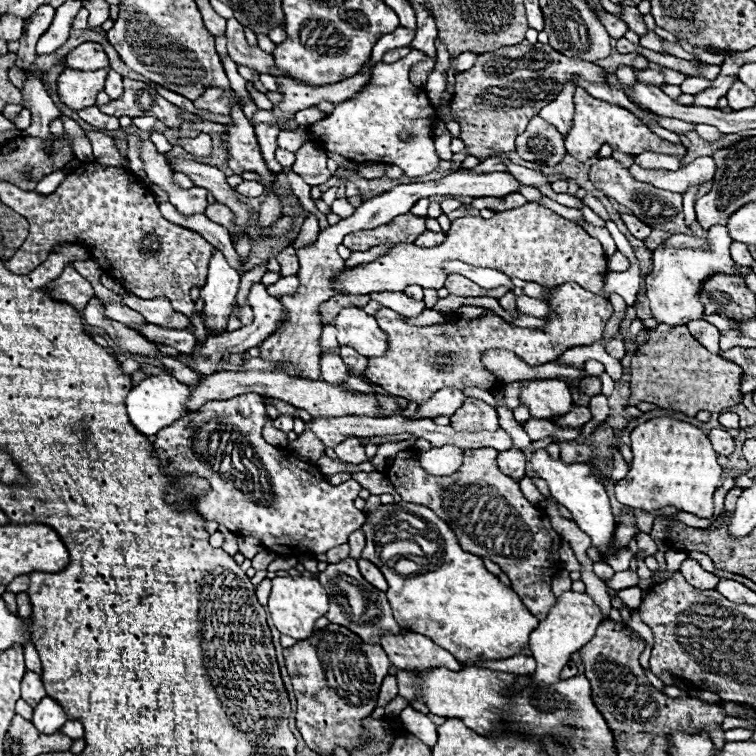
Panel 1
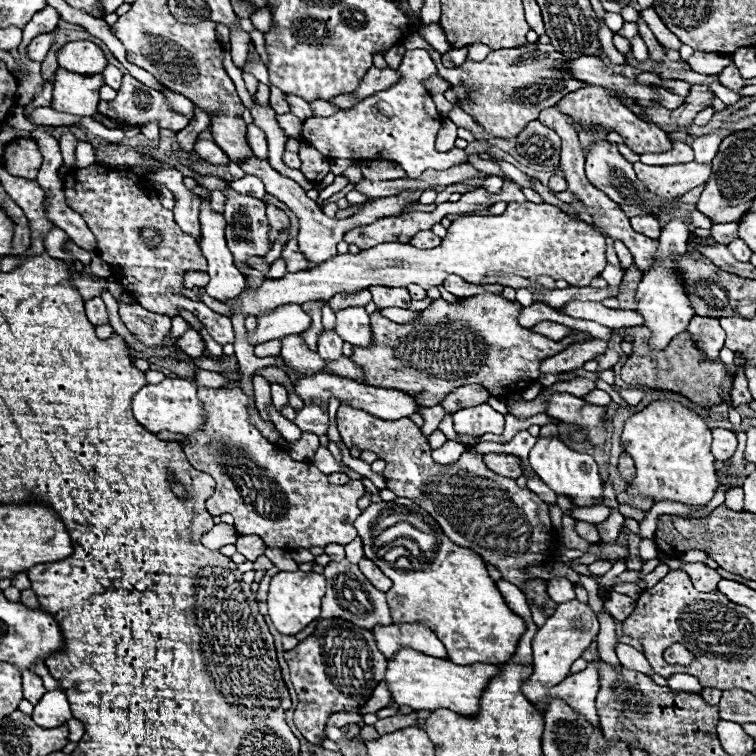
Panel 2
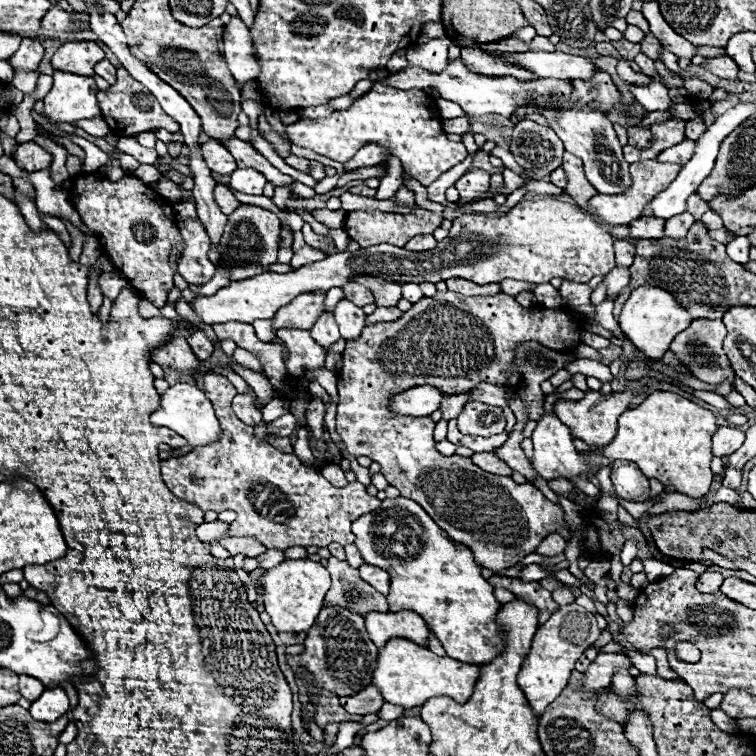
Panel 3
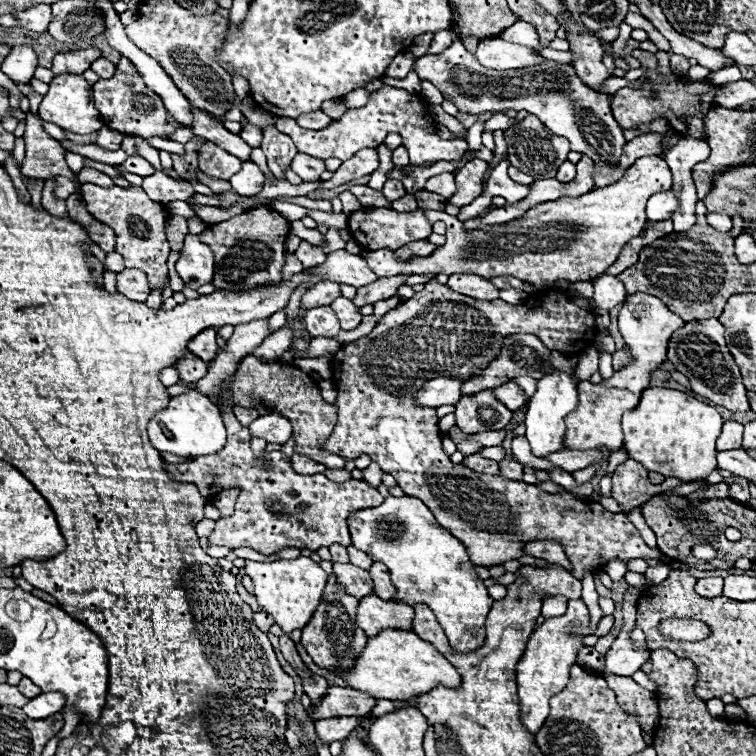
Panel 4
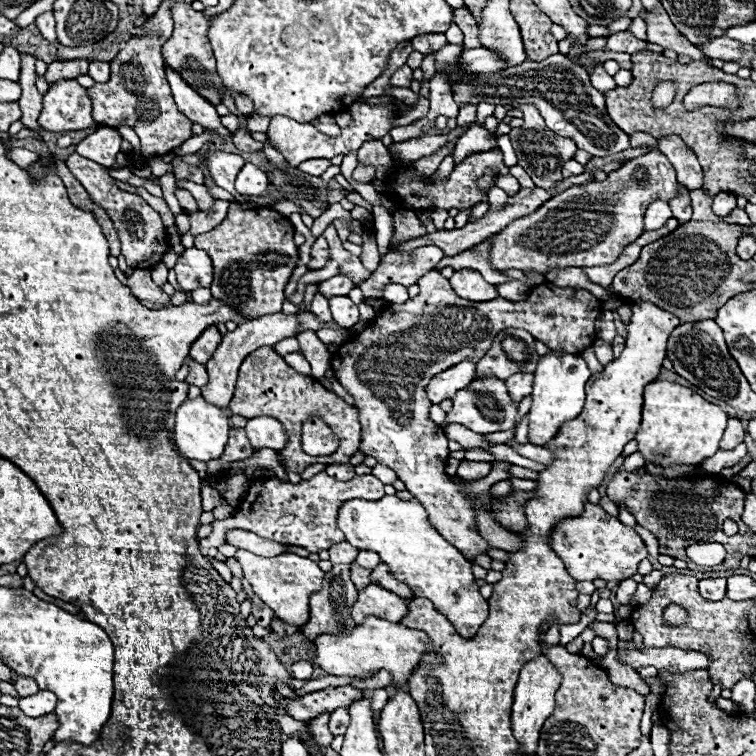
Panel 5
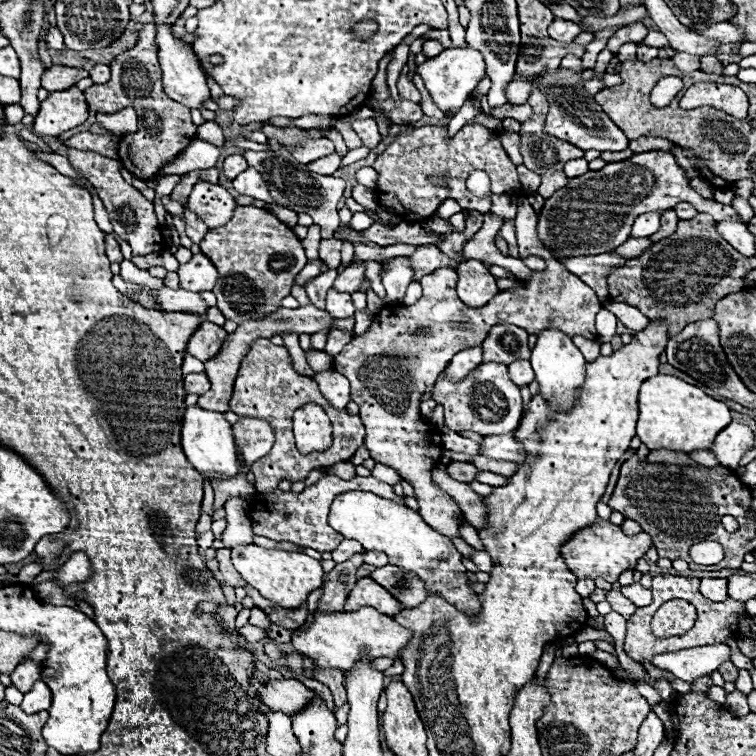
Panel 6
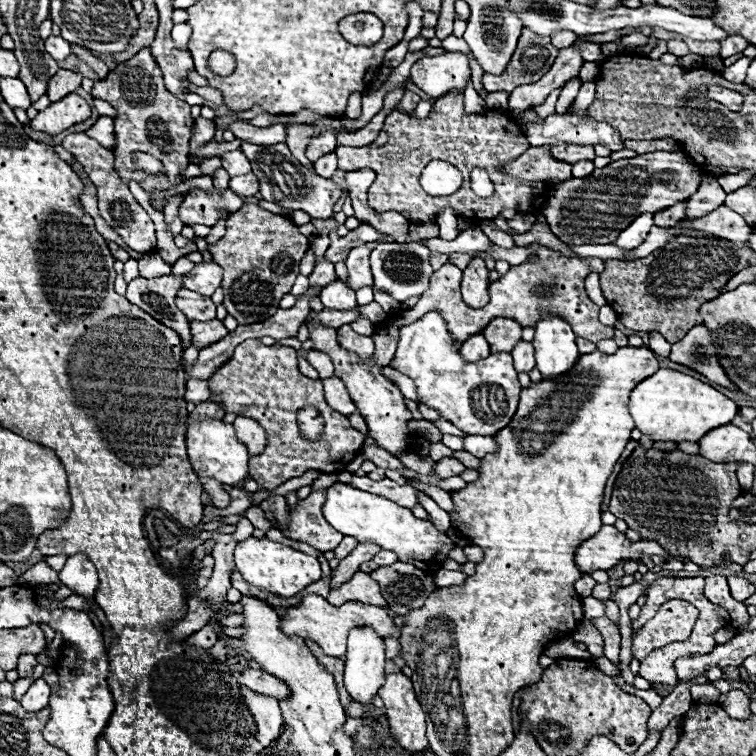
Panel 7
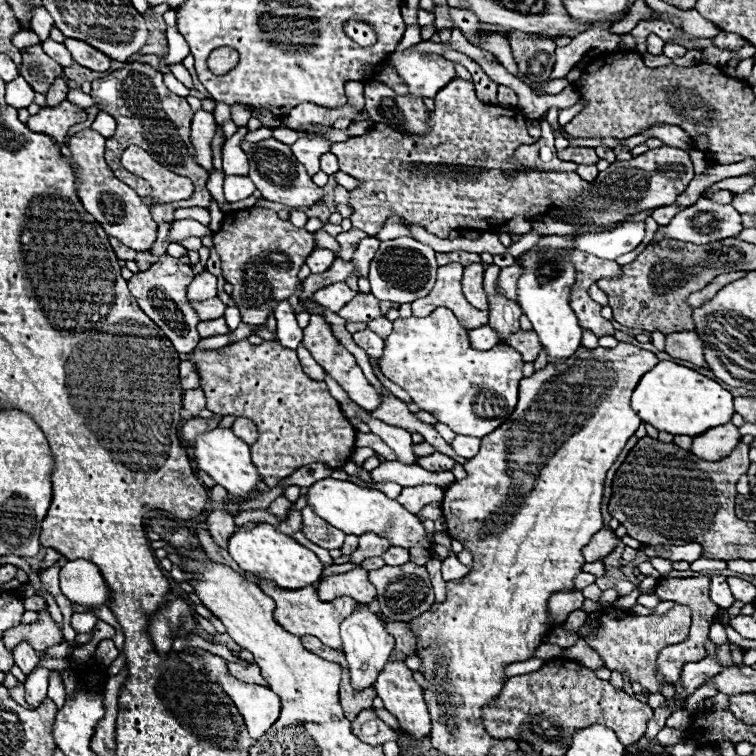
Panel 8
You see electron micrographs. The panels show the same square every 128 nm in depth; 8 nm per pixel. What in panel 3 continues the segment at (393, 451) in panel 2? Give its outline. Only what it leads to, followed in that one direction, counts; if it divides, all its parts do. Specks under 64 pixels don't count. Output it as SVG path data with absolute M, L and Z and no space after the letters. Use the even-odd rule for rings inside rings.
M436 292L436 296L422 298L420 302L416 302L396 322L368 324L358 338L358 348L354 348L354 340L350 340L352 348L350 342L346 342L346 350L342 352L344 366L338 372L340 400L336 414L336 430L350 456L354 458L368 456L374 462L378 462L390 486L398 488L402 496L410 496L410 500L418 502L432 516L432 520L438 520L436 524L442 530L446 530L446 534L454 542L466 544L474 552L474 558L482 568L490 568L498 576L504 576L504 570L518 564L524 556L536 552L536 548L548 534L558 532L564 538L568 538L570 532L562 520L564 510L552 504L532 484L516 484L512 478L484 472L470 458L464 456L450 458L442 456L436 450L434 442L434 422L430 422L428 418L396 416L394 412L388 410L388 398L422 384L430 384L446 394L468 392L480 382L488 382L502 388L516 388L518 386L514 384L514 372L518 372L518 368L514 366L516 344L532 340L550 350L562 352L579 345L583 331L582 320L572 317L562 308L549 309L542 306L522 308L512 296L504 292L500 292L498 296L478 298L458 296L456 292ZM420 454L424 454L424 468L418 468L418 472L410 472L408 464L422 458Z

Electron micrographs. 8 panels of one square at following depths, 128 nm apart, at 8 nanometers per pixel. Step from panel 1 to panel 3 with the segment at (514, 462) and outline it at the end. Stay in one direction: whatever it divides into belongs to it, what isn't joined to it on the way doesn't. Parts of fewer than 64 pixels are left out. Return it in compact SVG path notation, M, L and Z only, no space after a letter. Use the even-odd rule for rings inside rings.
M476 452L472 456L472 462L478 464L482 470L498 474L498 476L512 476L512 472L514 472L504 460L494 456L494 452Z

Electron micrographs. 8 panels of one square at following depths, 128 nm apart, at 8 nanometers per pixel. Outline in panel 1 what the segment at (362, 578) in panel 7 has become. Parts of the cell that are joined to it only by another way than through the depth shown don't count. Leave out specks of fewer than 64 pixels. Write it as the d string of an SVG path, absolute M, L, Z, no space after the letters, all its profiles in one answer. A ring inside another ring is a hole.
M396 634L384 636L382 648L388 654L390 662L400 670L410 672L426 672L426 668L450 668L462 670L464 666L444 648L436 646L430 638L420 634Z

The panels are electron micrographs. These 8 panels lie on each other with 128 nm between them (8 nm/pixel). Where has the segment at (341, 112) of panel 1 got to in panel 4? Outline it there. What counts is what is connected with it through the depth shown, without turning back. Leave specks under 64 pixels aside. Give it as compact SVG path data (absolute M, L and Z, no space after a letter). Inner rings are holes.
M446 30L446 32L436 32L434 34L434 38L432 38L432 44L430 44L430 48L428 48L428 52L426 54L438 54L438 52L442 52L442 48L448 48L452 44L452 36L450 36L450 32ZM382 86L380 90L372 92L366 106L362 108L350 108L346 114L332 124L328 124L322 130L306 130L300 128L294 120L290 118L278 118L274 124L282 134L290 136L298 148L298 152L304 152L308 156L328 160L328 158L338 158L338 160L350 160L356 152L362 148L376 148L382 144L382 140L396 132L402 136L402 146L408 150L410 164L412 166L422 166L422 164L434 164L442 160L460 160L464 152L468 150L466 140L442 140L436 132L436 120L432 118L430 104L420 96L420 94L410 94L402 88L392 88L392 86Z

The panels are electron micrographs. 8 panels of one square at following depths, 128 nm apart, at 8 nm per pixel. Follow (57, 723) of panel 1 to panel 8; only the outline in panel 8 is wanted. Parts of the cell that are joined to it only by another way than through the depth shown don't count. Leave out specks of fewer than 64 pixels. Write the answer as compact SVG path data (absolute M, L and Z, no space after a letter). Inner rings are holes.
M40 668L40 670L34 670L32 674L28 674L28 680L24 682L24 686L26 686L26 696L24 696L24 700L26 700L32 708L38 708L38 706L42 704L42 700L46 698L48 676L50 676L50 670L46 670L46 668Z

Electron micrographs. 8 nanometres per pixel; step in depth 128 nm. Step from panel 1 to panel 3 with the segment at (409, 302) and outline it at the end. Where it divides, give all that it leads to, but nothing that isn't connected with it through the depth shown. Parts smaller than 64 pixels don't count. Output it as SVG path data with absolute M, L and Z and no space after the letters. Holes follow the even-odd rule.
M356 276L354 282L370 288L376 298L376 306L396 306L402 298L402 286L394 282L384 282L382 278L374 276Z

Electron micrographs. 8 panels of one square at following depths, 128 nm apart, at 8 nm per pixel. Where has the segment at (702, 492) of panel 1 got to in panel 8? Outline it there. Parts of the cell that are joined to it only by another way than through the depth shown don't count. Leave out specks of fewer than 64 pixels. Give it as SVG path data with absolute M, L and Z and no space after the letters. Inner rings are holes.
M658 362L650 372L642 376L634 394L632 410L642 424L652 424L658 432L700 436L708 428L726 424L734 414L734 398L718 382L674 362ZM456 436L452 440L452 448L464 458L474 458L478 454L478 450L480 450L480 440L470 438L470 436Z

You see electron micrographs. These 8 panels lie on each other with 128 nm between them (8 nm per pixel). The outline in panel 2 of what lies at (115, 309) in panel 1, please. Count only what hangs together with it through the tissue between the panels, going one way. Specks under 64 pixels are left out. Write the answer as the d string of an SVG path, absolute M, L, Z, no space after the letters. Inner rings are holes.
M120 304L120 318L146 346L164 346L162 342L170 334L170 316L154 314L140 304Z

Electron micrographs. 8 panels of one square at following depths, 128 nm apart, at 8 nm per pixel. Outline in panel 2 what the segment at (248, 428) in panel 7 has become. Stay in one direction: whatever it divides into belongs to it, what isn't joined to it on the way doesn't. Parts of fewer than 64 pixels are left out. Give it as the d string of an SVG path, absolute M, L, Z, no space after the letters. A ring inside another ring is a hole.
M306 406L296 414L294 424L302 430L302 432L312 432L316 436L326 436L328 426L330 426L330 416L328 412L324 412L318 406Z

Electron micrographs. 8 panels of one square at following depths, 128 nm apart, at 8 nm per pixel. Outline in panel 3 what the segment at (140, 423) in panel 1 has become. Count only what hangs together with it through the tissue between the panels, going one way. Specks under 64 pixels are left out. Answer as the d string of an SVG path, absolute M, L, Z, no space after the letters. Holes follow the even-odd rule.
M174 384L160 396L160 408L150 416L154 426L166 426L178 432L182 438L188 440L190 446L204 446L210 442L216 442L220 436L220 426L214 416L210 400L204 396L204 392L192 384Z

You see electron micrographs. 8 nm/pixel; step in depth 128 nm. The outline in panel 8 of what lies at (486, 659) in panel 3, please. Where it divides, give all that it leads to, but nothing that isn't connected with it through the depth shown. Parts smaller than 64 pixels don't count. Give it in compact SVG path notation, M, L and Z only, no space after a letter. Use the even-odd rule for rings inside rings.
M324 478L314 482L308 488L308 504L314 508L314 512L318 516L322 516L326 522L330 522L334 528L346 532L346 534L368 534L374 532L382 538L388 538L390 546L400 546L400 548L414 548L416 544L432 550L436 546L434 542L434 534L426 534L426 528L422 526L422 522L406 512L406 508L402 504L398 504L396 500L390 500L388 496L384 496L380 490L374 488L362 488L356 486L352 482L346 480L334 480L334 478Z

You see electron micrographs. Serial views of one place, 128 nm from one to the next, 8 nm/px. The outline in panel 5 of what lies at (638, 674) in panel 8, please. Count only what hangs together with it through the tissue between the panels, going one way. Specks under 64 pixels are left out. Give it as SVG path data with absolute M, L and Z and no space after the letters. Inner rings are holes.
M670 604L666 610L664 610L664 618L670 626L678 626L678 624L684 624L686 622L686 610L678 604Z

